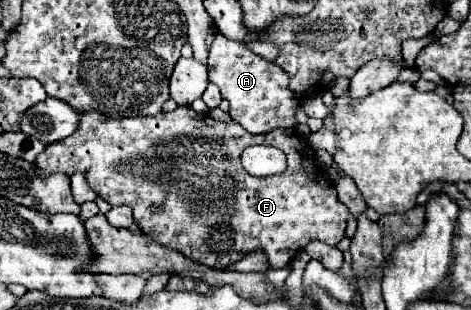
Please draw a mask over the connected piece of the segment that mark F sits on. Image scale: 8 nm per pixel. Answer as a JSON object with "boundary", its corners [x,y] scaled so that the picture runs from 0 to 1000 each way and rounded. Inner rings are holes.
{"boundary":[[[376,345],[367,365],[338,365],[329,377],[236,384],[210,365],[176,365],[168,377],[168,416],[134,455],[100,468],[96,487],[79,500],[74,539],[96,558],[176,558],[189,603],[219,648],[231,661],[274,661],[282,674],[287,719],[299,726],[304,752],[355,797],[380,803],[401,835],[452,868],[478,868],[524,816],[558,803],[575,861],[597,868],[609,861],[626,810],[643,810],[656,777],[673,771],[711,797],[732,765],[741,674],[720,648],[715,616],[703,603],[694,565],[682,545],[673,558],[669,500],[660,494],[656,461],[631,435],[626,416],[584,416],[584,429],[567,429],[567,442],[533,442],[533,429],[524,429],[499,390],[469,397],[439,365],[414,365],[406,345]],[[550,461],[588,461],[588,481],[609,500],[609,545],[601,558],[575,571],[524,565],[512,532],[512,494],[529,468]],[[444,545],[473,552],[465,571],[444,571]],[[325,661],[333,681],[321,674]]]}

